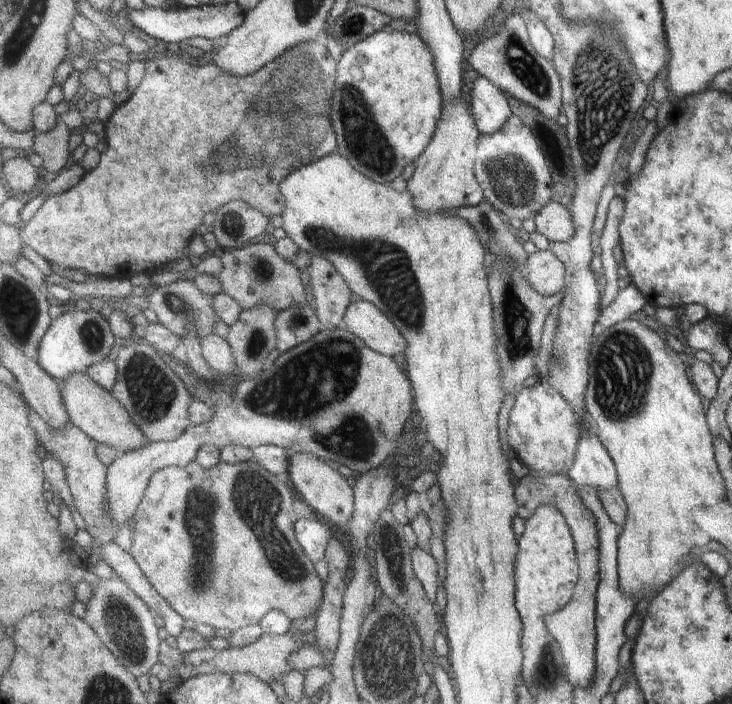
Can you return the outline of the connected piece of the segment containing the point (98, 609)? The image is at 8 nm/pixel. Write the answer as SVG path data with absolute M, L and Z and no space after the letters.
M111 568L112 573L106 578L99 578L91 584L94 597L86 604L84 619L90 624L101 640L111 649L115 658L133 674L149 676L151 668L159 662L159 646L163 632L155 624L155 614L150 606L138 595L133 587Z

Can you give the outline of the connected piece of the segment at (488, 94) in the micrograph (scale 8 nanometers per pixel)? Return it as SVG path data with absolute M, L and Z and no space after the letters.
M479 77L473 82L470 111L481 135L490 135L501 130L514 114L507 95L487 77Z

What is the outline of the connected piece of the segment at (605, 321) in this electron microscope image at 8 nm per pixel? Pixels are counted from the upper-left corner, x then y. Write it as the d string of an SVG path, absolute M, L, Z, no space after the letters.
M631 284L627 285L623 290L618 290L615 300L607 305L607 308L601 310L599 320L595 322L593 328L593 336L591 336L591 344L594 344L597 336L599 336L607 327L622 320L629 319L631 314L635 314L637 310L641 310L644 304L641 293Z

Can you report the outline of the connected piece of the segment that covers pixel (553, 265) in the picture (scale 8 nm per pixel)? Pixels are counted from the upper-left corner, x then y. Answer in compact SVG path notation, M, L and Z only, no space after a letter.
M537 251L528 258L527 279L538 293L554 295L566 288L566 268L553 251Z

